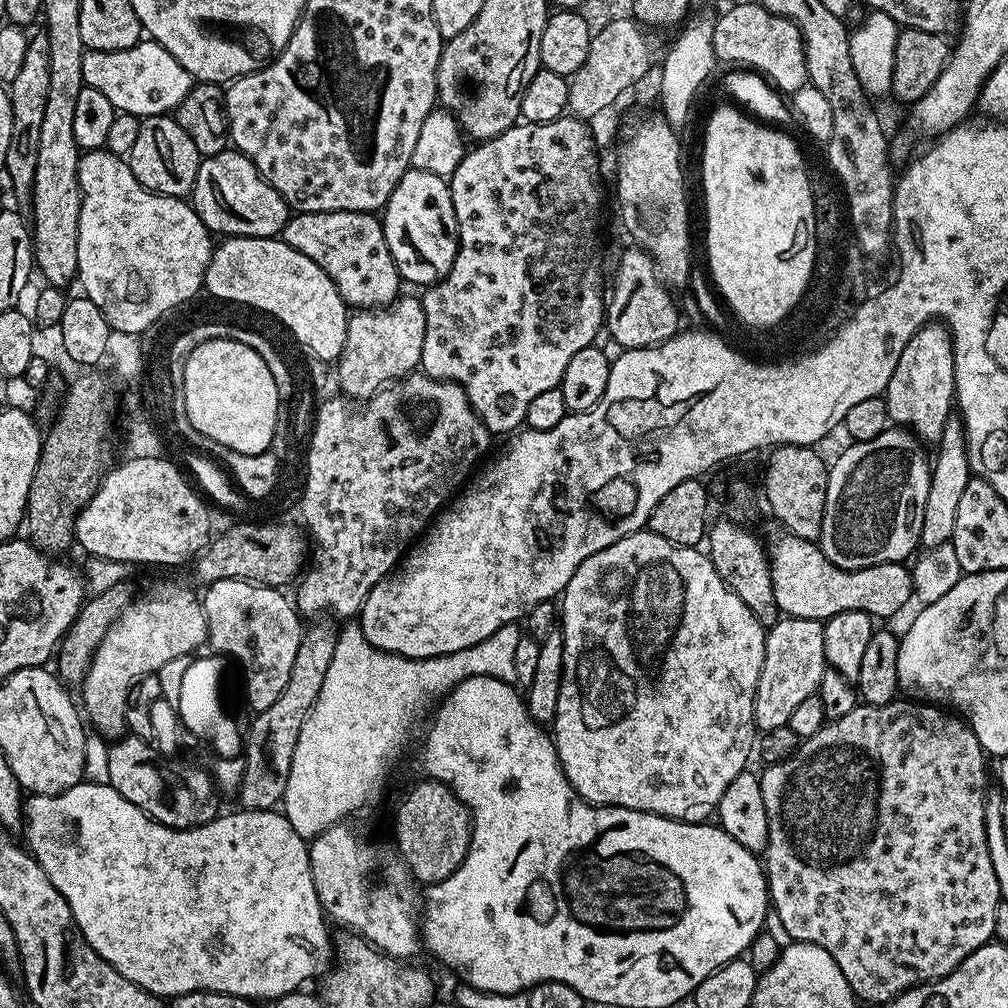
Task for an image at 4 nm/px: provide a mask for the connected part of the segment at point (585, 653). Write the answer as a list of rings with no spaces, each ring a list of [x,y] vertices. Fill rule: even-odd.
[[[661,536],[655,537],[654,543],[656,592],[624,592],[628,584],[620,578],[620,555],[625,547],[623,543],[614,544],[611,548],[586,558],[586,562],[578,566],[574,578],[570,578],[563,590],[564,673],[554,721],[554,751],[560,767],[564,769],[564,777],[572,784],[576,795],[589,804],[629,808],[649,812],[655,816],[665,816],[671,820],[685,820],[688,824],[698,824],[707,821],[715,813],[722,794],[726,794],[726,786],[730,786],[730,782],[734,782],[734,778],[738,778],[738,774],[742,774],[749,767],[748,759],[752,756],[752,747],[756,744],[756,736],[758,737],[756,691],[766,650],[766,628],[760,624],[750,607],[746,606],[738,594],[719,576],[710,556],[699,547],[687,548],[681,544],[672,544]]]

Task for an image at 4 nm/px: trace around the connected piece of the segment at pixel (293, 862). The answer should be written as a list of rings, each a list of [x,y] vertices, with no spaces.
[[[88,783],[75,784],[70,790],[53,796],[32,794],[27,797],[22,808],[23,819],[28,819],[26,848],[40,863],[42,870],[46,870],[46,878],[50,878],[58,894],[66,898],[76,929],[84,935],[90,947],[106,963],[112,964],[114,970],[124,979],[159,998],[171,998],[191,992],[221,992],[231,996],[245,996],[253,1002],[271,1002],[291,992],[301,991],[307,985],[304,984],[307,980],[312,980],[315,976],[316,979],[323,977],[328,971],[334,960],[334,940],[333,937],[328,937],[329,925],[326,923],[324,910],[320,907],[318,894],[314,890],[314,878],[308,857],[309,841],[301,838],[298,830],[290,826],[283,811],[235,810],[236,812],[230,813],[229,816],[217,815],[215,820],[199,824],[196,828],[171,828],[147,816],[138,806],[134,806],[134,802],[122,798],[122,794],[118,794],[118,790],[114,790],[111,784]]]

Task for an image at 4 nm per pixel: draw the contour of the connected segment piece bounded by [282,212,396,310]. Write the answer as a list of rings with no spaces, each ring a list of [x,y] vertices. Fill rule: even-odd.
[[[296,212],[284,223],[282,238],[322,266],[344,303],[356,310],[364,309],[364,248],[380,248],[380,264],[388,272],[396,269],[386,246],[383,223],[370,212]]]

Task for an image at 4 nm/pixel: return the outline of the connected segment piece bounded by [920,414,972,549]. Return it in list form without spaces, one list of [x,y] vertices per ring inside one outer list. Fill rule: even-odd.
[[[958,414],[946,418],[936,447],[938,447],[936,458],[935,460],[933,458],[930,468],[930,491],[927,494],[926,506],[923,508],[922,534],[920,535],[920,544],[923,549],[951,541],[959,499],[966,490],[967,482],[972,478],[968,448],[965,445],[964,422]]]

